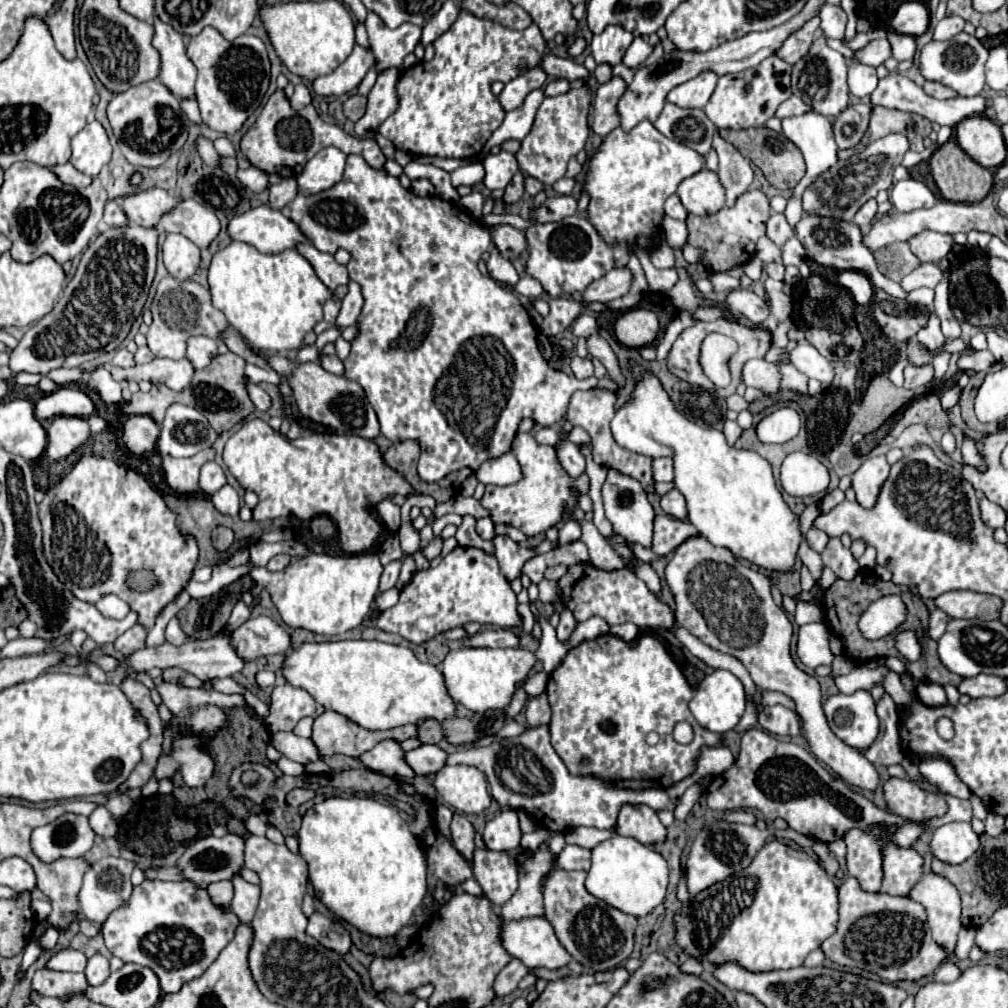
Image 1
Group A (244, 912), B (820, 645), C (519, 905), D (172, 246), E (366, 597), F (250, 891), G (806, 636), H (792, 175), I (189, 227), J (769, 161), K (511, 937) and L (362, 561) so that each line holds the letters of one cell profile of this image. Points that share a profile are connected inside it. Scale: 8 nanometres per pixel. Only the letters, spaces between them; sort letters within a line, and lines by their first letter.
A F
B G
C
D
E L
H J
I
K

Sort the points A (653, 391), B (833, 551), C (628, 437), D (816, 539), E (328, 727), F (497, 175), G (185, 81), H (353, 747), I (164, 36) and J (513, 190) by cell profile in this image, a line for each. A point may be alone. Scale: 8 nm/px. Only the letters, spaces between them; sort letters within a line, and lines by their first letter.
A C
B
D
E H
F
G I
J

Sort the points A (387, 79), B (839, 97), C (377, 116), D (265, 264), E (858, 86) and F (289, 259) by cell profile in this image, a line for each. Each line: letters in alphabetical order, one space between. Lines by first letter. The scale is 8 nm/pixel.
A C
B
D F
E

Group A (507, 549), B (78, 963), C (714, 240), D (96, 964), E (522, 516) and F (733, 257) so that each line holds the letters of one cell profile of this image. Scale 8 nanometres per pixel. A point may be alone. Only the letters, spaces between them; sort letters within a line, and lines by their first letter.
A
B
C F
D
E

